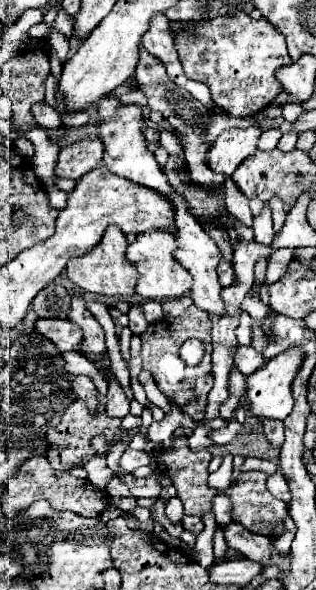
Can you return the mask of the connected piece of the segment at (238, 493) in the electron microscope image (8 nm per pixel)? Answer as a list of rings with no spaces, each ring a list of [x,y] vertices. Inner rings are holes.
[[[246,471],[246,473],[240,473],[238,483],[230,485],[222,493],[228,495],[232,499],[232,503],[234,503],[232,519],[236,523],[240,523],[248,531],[264,535],[264,537],[280,537],[282,535],[282,521],[288,515],[288,505],[270,495],[270,491],[266,489],[266,479],[268,479],[268,475],[262,473],[262,471]]]

